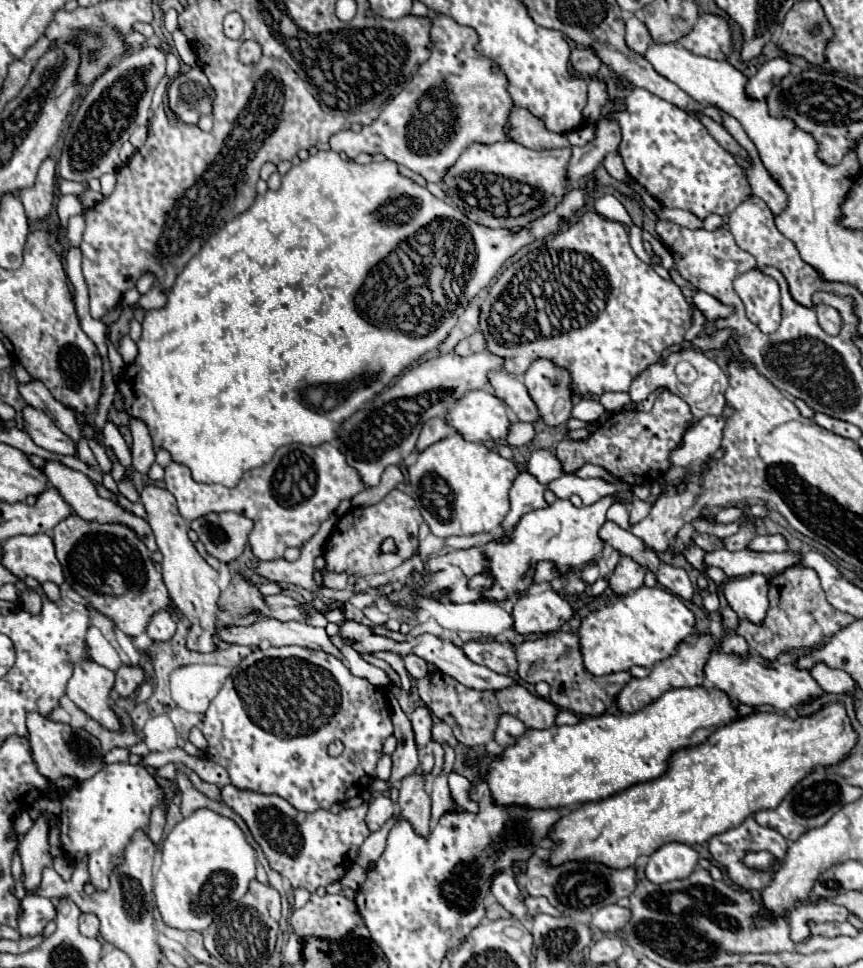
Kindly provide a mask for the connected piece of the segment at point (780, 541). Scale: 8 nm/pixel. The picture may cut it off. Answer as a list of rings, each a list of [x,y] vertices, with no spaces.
[[[781,534],[775,536],[755,536],[749,542],[749,550],[753,552],[785,552],[787,550],[787,542]]]

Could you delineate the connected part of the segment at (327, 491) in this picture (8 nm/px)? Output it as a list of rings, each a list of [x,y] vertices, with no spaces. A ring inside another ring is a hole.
[[[325,442],[319,446],[303,446],[303,444],[281,446],[269,464],[245,472],[235,488],[227,488],[221,484],[199,484],[191,478],[191,472],[187,466],[171,462],[165,468],[165,488],[175,496],[179,512],[187,522],[191,522],[199,516],[205,516],[209,512],[227,512],[227,510],[251,518],[255,524],[251,534],[249,534],[249,544],[253,548],[253,554],[259,560],[277,560],[283,556],[283,552],[289,546],[301,546],[309,538],[313,538],[317,534],[321,522],[327,520],[337,510],[341,500],[353,498],[365,486],[359,480],[359,474],[355,472],[355,468],[347,466],[345,456],[335,446]]]

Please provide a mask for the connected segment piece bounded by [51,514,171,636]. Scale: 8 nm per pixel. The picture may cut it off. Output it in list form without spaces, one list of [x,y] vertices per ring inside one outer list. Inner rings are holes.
[[[71,514],[51,530],[51,538],[65,572],[65,582],[97,612],[107,616],[115,624],[115,630],[139,636],[157,610],[171,610],[171,600],[161,578],[161,564],[151,560],[151,552],[131,528],[91,526],[91,522]]]

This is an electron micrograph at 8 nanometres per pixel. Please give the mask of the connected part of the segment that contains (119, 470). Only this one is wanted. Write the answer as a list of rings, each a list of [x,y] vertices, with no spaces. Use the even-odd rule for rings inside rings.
[[[105,446],[105,452],[107,452],[107,456],[109,456],[111,464],[113,464],[113,466],[111,466],[111,476],[113,476],[113,480],[115,480],[115,482],[121,482],[121,480],[125,478],[125,474],[127,474],[127,468],[119,462],[119,458],[115,456],[115,452],[113,452],[111,448]]]

